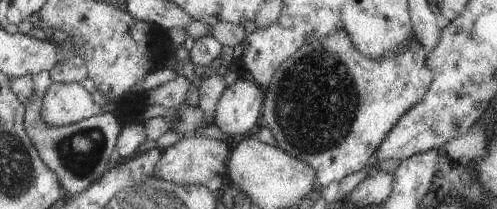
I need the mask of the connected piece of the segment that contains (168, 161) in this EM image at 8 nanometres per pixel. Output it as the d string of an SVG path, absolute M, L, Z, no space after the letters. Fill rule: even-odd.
M195 134L184 136L178 142L163 150L163 155L155 169L155 175L164 181L180 184L184 187L188 185L202 185L210 191L217 191L224 183L226 177L226 159L228 159L228 145L224 140L214 141L204 135ZM222 175L222 183L220 183Z

